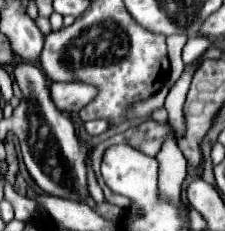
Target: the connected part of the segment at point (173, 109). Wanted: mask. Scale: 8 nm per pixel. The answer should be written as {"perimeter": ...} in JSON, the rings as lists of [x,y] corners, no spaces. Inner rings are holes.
{"perimeter":[[[202,56],[196,58],[192,64],[188,64],[182,72],[182,76],[178,78],[178,82],[170,88],[168,96],[166,96],[166,104],[164,108],[168,110],[168,118],[170,118],[170,124],[174,128],[174,132],[178,136],[182,136],[184,132],[184,114],[182,114],[182,108],[184,108],[184,100],[186,100],[186,92],[190,88],[190,82],[192,82],[192,76],[198,68],[198,64],[202,62]]]}

